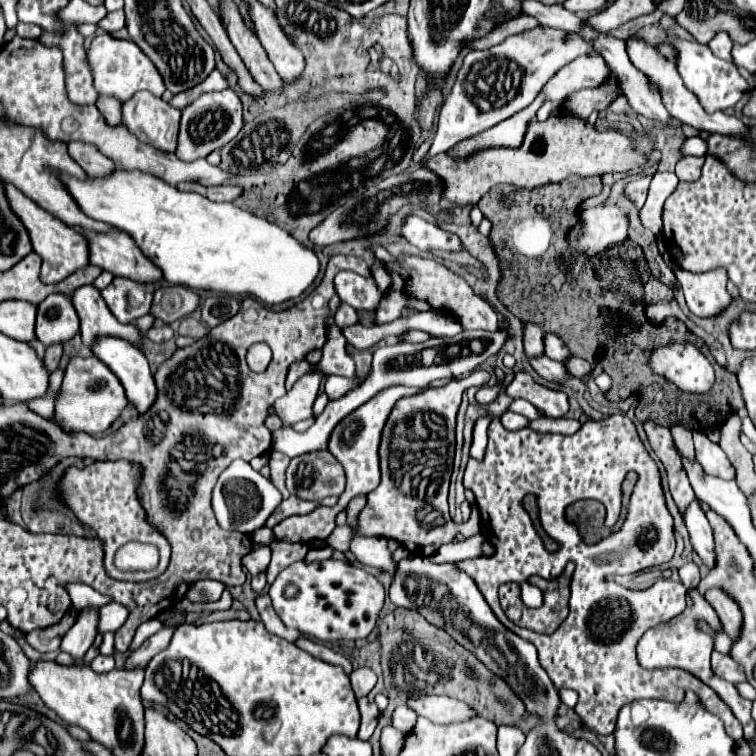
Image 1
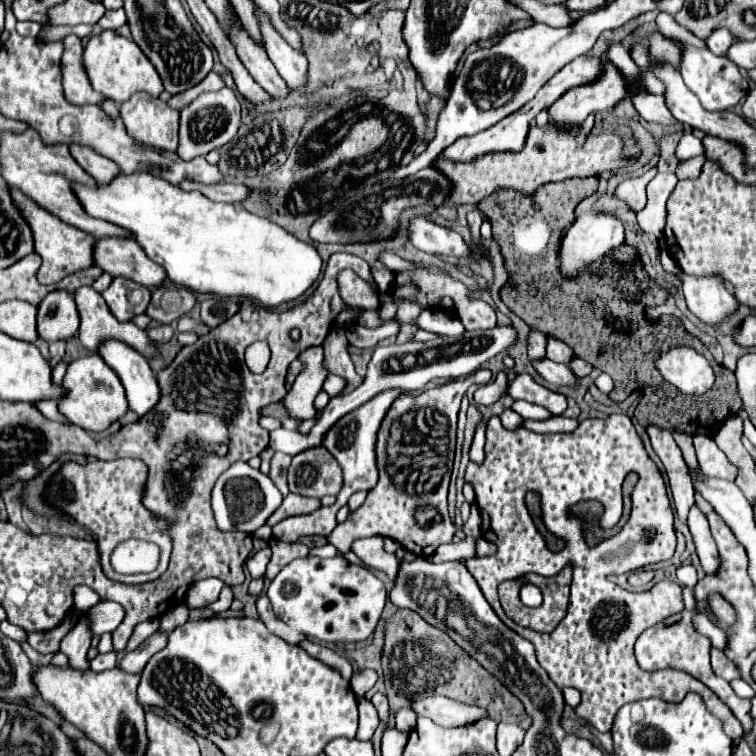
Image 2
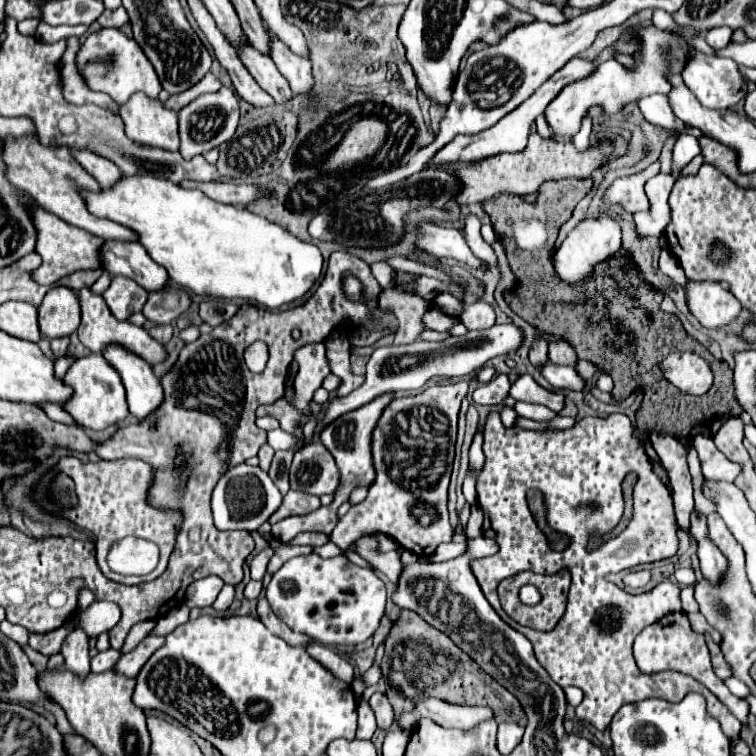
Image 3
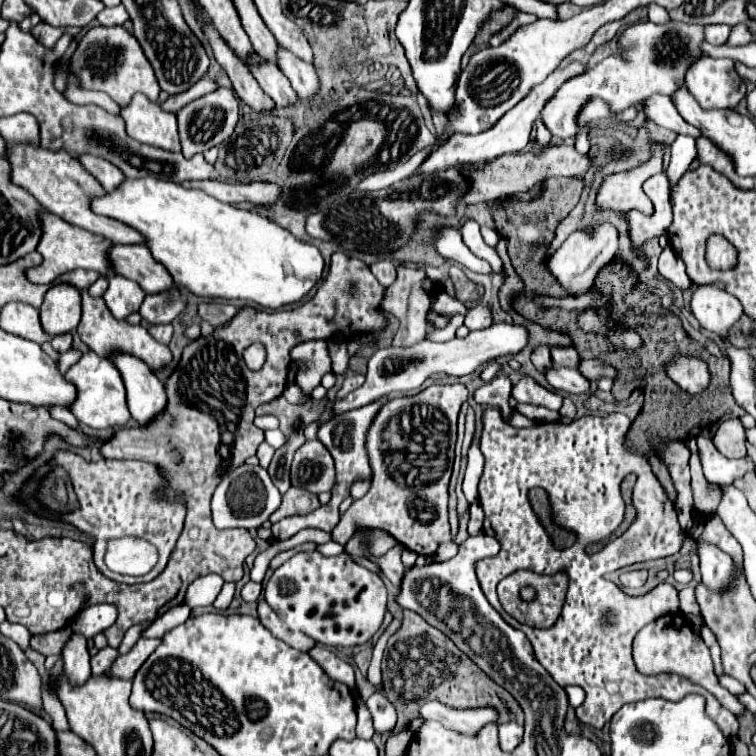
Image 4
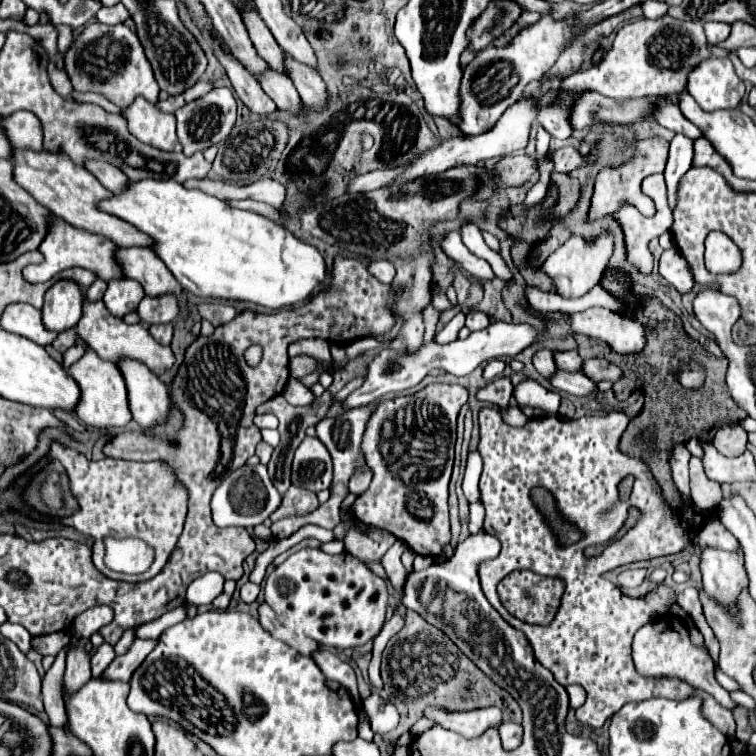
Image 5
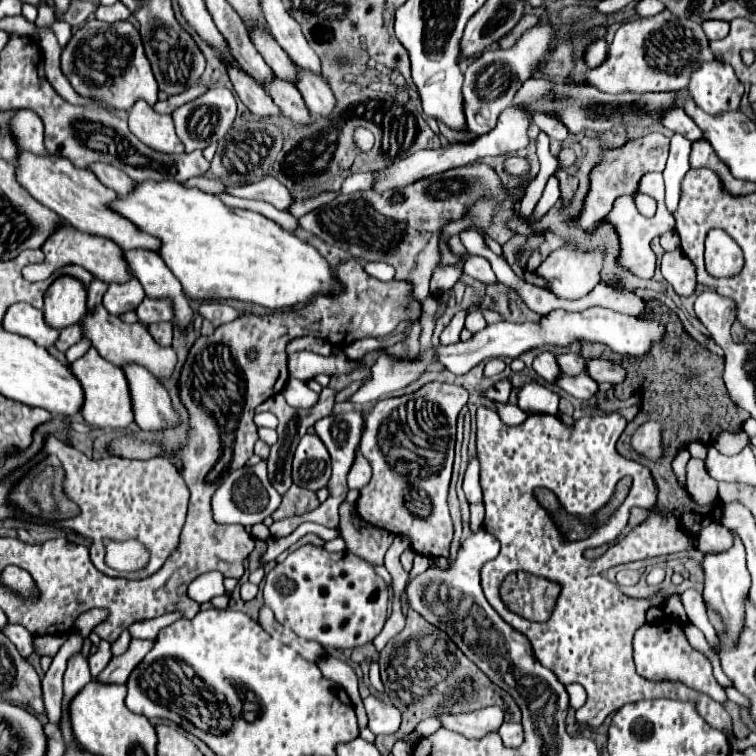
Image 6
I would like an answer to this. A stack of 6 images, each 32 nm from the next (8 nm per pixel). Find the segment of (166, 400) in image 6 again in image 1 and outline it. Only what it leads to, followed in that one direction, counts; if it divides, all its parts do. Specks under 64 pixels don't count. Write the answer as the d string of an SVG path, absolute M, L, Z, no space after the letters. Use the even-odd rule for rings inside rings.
M100 336L96 338L96 342L92 344L92 354L102 360L114 374L116 378L122 382L124 390L126 390L126 396L128 400L132 400L136 404L136 410L138 412L146 412L154 400L156 400L156 384L154 384L154 376L150 372L150 366L148 366L148 360L144 356L144 352L136 346L136 344L130 344L128 340L122 340L122 338L110 338L110 336Z

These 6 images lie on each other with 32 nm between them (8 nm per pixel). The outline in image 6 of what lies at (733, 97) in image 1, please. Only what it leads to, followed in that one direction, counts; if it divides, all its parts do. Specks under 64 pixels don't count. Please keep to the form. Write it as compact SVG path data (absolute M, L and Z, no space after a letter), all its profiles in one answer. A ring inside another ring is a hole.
M712 60L694 70L688 92L704 112L718 114L724 110L738 110L744 84L736 78L728 62Z

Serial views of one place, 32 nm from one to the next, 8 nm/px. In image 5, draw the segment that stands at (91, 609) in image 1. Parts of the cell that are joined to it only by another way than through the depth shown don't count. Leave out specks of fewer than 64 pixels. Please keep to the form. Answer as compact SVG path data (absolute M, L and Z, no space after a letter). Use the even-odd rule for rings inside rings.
M78 640L78 646L70 646L66 652L66 672L64 672L64 686L68 690L78 690L82 688L88 680L92 678L90 674L90 654L84 650L84 640Z

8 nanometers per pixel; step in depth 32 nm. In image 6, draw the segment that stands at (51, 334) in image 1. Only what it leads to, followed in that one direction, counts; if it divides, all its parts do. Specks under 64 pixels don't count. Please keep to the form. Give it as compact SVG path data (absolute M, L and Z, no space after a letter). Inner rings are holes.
M72 276L52 282L44 294L44 320L50 328L62 330L80 322L86 314L86 288Z

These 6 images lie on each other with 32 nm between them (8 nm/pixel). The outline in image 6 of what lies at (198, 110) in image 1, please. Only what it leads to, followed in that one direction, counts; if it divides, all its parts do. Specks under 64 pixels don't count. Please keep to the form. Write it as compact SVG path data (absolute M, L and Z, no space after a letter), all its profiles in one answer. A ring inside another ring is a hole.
M212 88L206 94L202 94L200 98L176 108L172 112L172 118L176 124L176 134L186 148L184 152L188 154L194 150L204 150L212 142L222 140L228 134L228 130L232 128L232 122L236 118L236 98L228 88Z

